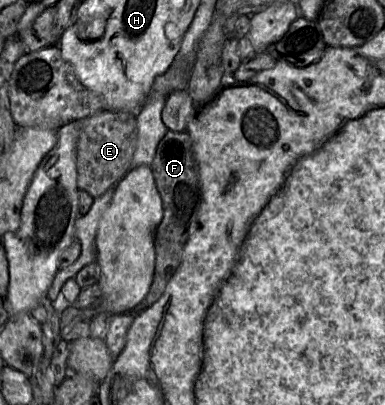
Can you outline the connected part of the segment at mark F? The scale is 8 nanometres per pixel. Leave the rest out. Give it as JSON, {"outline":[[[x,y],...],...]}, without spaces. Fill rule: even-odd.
{"outline":[[[170,131],[159,142],[154,159],[150,165],[154,181],[163,204],[163,218],[155,231],[155,270],[148,294],[143,301],[130,312],[138,314],[156,302],[179,268],[184,247],[193,232],[201,202],[201,184],[197,162],[193,151],[193,142],[188,132]]]}

